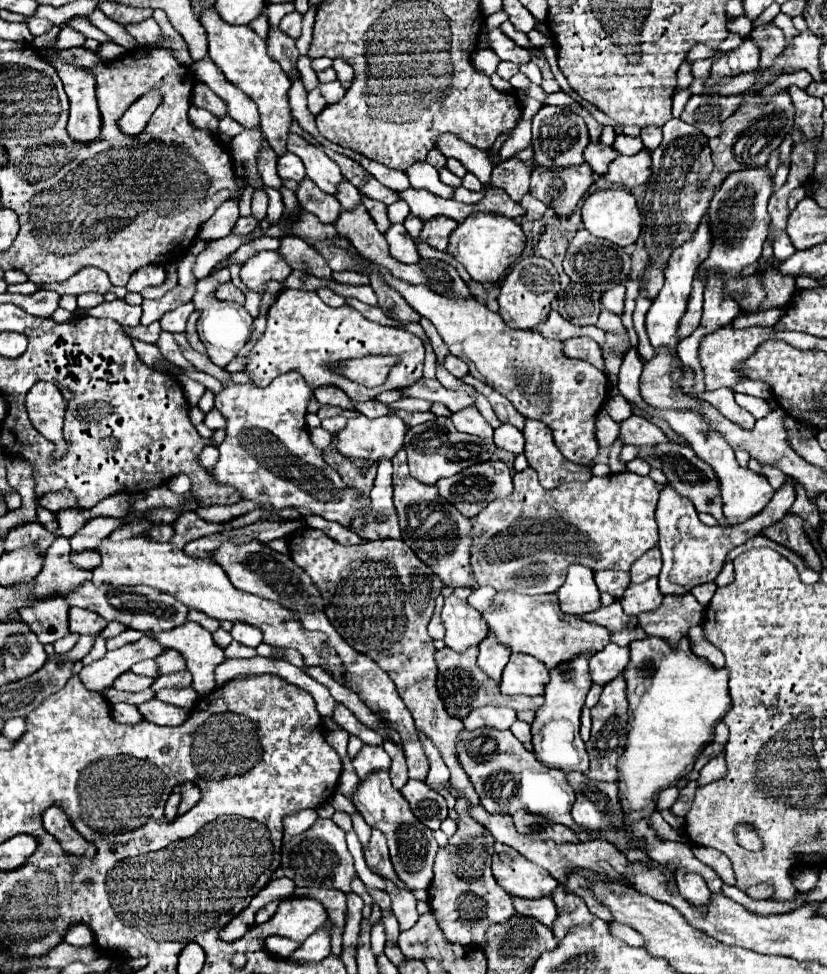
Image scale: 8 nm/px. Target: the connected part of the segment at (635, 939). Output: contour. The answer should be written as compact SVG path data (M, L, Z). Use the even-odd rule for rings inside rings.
M610 923L610 931L614 937L626 941L630 947L642 947L644 945L644 939L634 931L630 929L628 925L622 925L622 923Z

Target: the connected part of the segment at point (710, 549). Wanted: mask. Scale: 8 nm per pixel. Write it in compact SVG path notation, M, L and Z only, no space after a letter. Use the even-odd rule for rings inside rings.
M786 483L778 493L774 493L772 501L764 507L762 513L758 513L756 517L734 525L734 527L706 527L700 519L698 513L694 509L694 505L690 505L690 501L686 501L686 497L678 497L678 493L674 493L674 489L670 489L670 485L666 485L666 489L660 493L660 501L656 507L656 523L658 523L658 531L660 531L660 553L662 553L662 571L660 571L660 593L662 595L686 595L690 591L684 589L692 589L700 583L710 583L714 581L720 571L722 565L728 557L728 553L746 543L748 539L756 537L762 533L762 529L778 523L786 511L790 509L790 505L794 503L794 489L790 483ZM674 587L682 587L682 591L674 591Z

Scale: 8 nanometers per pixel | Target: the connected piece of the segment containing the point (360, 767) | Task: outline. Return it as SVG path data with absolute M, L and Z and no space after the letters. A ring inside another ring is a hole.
M362 745L358 755L352 759L352 765L354 765L358 777L364 779L372 771L388 769L390 767L390 757L382 749L382 745Z

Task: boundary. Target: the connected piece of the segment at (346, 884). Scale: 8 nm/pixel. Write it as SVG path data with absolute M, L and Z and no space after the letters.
M316 819L316 823L300 835L294 835L282 845L284 875L296 883L296 887L328 887L340 889L342 893L352 893L350 883L356 877L352 855L346 847L344 831L332 819Z

